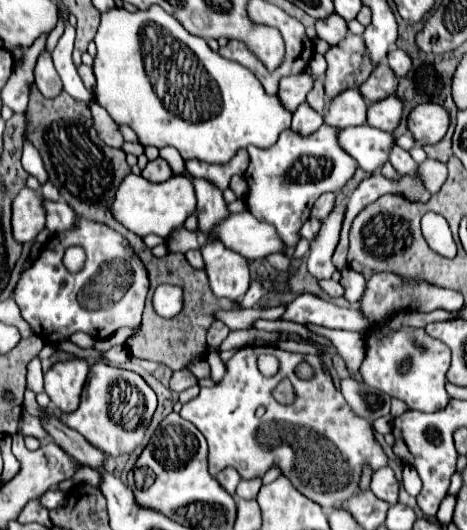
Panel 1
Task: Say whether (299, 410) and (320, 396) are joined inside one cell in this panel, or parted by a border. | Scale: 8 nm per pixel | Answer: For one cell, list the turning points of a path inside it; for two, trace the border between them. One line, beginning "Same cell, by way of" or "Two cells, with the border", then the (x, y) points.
Same cell, by way of (306, 397)

